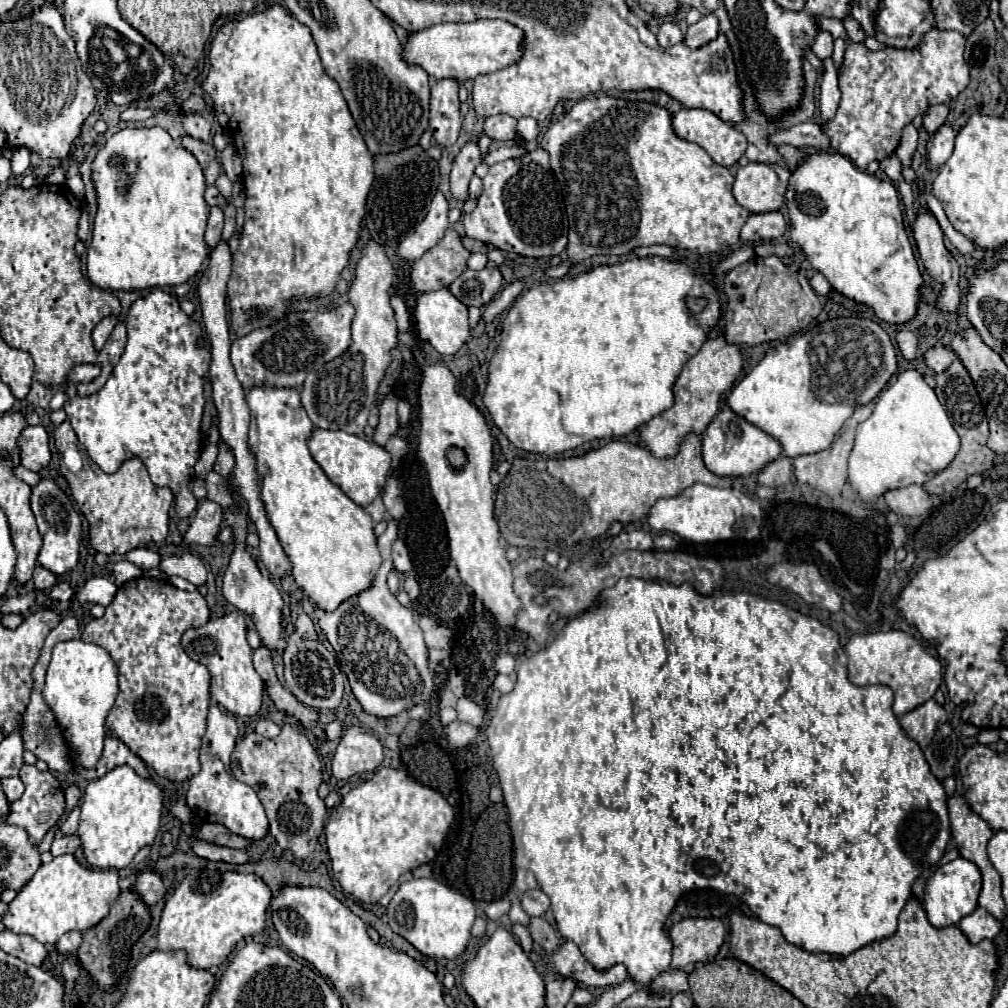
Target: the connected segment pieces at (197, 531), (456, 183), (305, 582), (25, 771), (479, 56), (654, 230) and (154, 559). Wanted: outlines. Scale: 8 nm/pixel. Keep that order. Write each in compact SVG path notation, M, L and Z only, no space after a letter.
M206 499L198 511L194 521L190 523L190 529L186 533L186 543L200 543L208 545L210 543L210 533L212 533L212 543L216 541L218 529L222 523L222 507L210 499Z
M468 143L462 147L462 151L458 153L452 171L450 171L450 191L458 201L466 201L468 199L468 183L474 175L476 165L480 165L482 153L478 149L476 143Z
M252 387L246 393L250 407L250 429L248 447L256 459L256 471L260 475L260 499L264 503L270 525L274 527L286 555L292 561L292 575L296 583L310 595L310 599L324 611L334 611L348 597L368 589L374 573L380 567L380 553L376 549L374 521L356 505L344 491L334 485L322 467L314 461L308 451L308 439L314 431L306 409L300 403L300 393L288 387Z
M22 765L20 769L20 779L24 783L24 795L20 799L16 799L14 803L10 803L10 813L8 813L8 823L20 825L28 831L28 839L30 843L38 845L44 835L48 833L48 829L56 827L56 823L64 817L66 813L66 799L64 799L64 791L60 781L56 779L54 773L46 771L40 773L34 765Z
M478 19L472 23L440 23L412 33L404 45L404 61L426 69L432 79L468 81L518 63L524 53L524 31L502 19Z
M600 95L600 97L584 97L580 99L560 121L552 123L550 129L544 133L540 147L544 151L548 151L550 155L550 165L552 171L560 183L562 195L564 195L564 205L566 205L566 217L568 217L568 257L572 263L580 263L588 257L594 255L626 255L630 253L634 247L640 245L668 245L674 249L686 249L698 255L704 253L716 253L716 251L724 251L732 245L738 243L738 235L742 225L746 223L748 211L736 203L734 195L732 195L732 183L734 183L734 175L712 161L712 157L696 143L680 139L674 129L672 129L672 115L668 109L654 105L654 103L646 103L646 101L624 101L624 99L616 99L616 97L608 97L608 95Z
M138 547L138 549L132 549L132 551L124 553L124 555L110 555L108 559L112 563L116 563L116 561L130 561L130 563L134 563L138 569L142 569L146 573L146 571L158 567L160 555L156 551L146 549L146 547Z

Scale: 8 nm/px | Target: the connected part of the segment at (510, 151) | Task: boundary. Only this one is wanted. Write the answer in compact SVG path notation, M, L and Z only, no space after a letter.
M500 147L500 149L486 153L486 165L496 163L496 161L504 161L504 159L510 159L510 157L522 157L522 155L526 155L524 147Z

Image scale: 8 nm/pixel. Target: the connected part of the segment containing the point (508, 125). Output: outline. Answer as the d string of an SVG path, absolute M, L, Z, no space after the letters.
M494 115L484 123L484 133L496 141L508 141L516 137L516 119L510 115Z

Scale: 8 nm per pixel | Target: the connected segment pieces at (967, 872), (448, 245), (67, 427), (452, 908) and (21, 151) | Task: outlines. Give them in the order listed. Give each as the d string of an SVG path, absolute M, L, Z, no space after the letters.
M956 857L954 861L938 867L928 879L924 887L924 909L928 915L928 921L934 927L948 927L956 925L964 915L972 913L978 905L978 893L982 887L982 877L978 867L962 857Z
M448 229L430 251L414 261L410 275L414 289L418 293L430 293L448 287L467 269L468 257L470 251L462 245L460 235Z
M66 419L62 425L56 427L54 439L56 439L56 449L58 449L60 455L62 455L68 447L76 447L76 445L78 445L78 439L76 439L74 429L72 429L72 425L70 425L68 419Z
M415 878L400 885L388 909L388 925L392 931L410 941L420 953L438 959L456 959L472 939L472 925L476 919L474 901L444 883L429 878Z
M18 147L12 157L12 175L22 175L30 165L30 151L26 147Z

